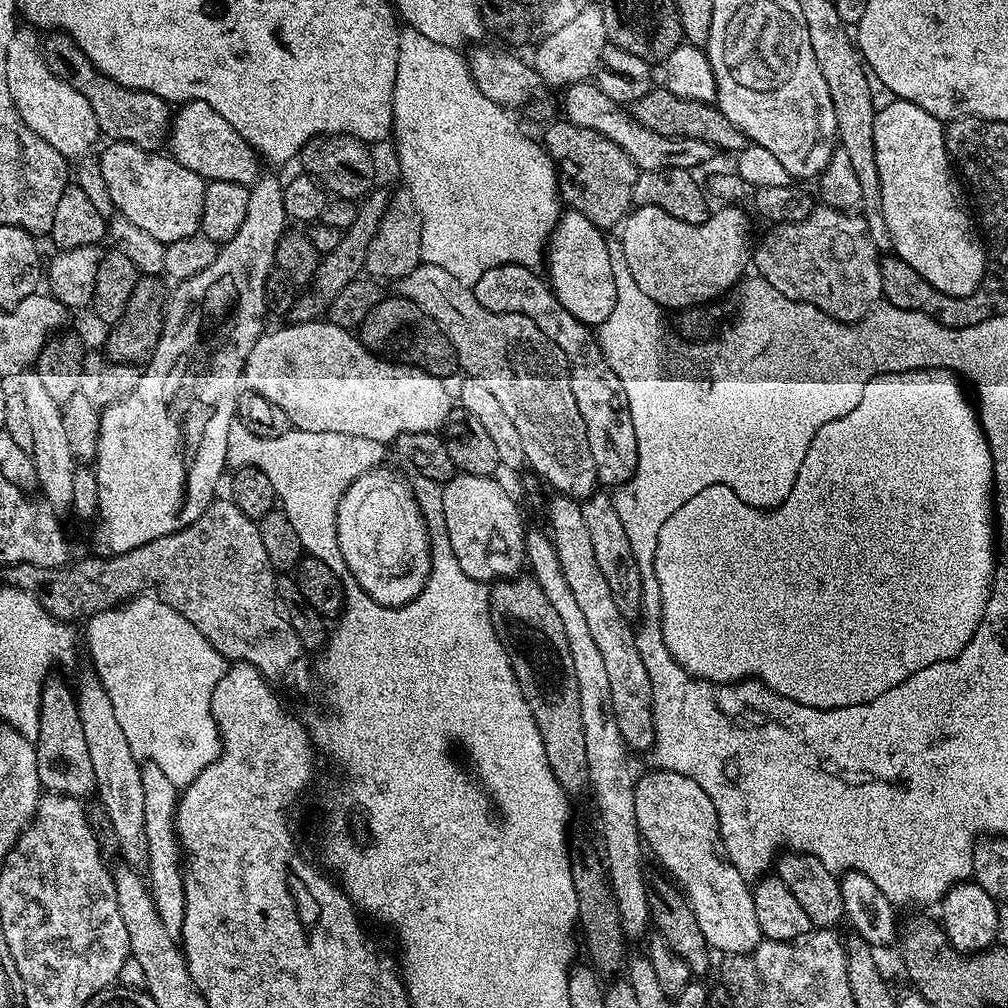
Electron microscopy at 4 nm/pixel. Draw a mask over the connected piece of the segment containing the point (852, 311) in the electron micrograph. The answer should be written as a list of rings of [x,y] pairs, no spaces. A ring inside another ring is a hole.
[[[816,206],[811,214],[798,222],[778,224],[767,230],[769,232],[765,234],[764,241],[755,245],[751,263],[754,265],[755,275],[770,282],[770,286],[774,286],[778,294],[786,294],[786,298],[806,302],[822,310],[830,318],[841,320],[843,324],[857,324],[881,303],[884,295],[880,273],[882,256],[863,215],[855,211]]]

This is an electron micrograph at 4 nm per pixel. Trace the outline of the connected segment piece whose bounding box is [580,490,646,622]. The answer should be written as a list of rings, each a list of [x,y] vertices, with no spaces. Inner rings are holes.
[[[603,491],[593,492],[581,503],[582,522],[586,522],[594,559],[598,561],[598,567],[610,586],[610,594],[614,594],[614,602],[618,602],[618,610],[624,615],[624,619],[632,622],[641,615],[646,603],[644,573],[638,570],[634,550],[630,550],[630,538],[626,538],[626,529],[622,526],[622,518],[618,518],[618,510],[612,504],[612,496]]]

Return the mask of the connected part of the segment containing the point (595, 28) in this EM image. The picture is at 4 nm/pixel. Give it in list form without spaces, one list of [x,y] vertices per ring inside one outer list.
[[[592,3],[581,10],[566,26],[548,32],[545,40],[536,48],[534,67],[545,85],[557,84],[560,90],[574,84],[583,84],[596,71],[596,63],[608,43],[604,9],[599,3]]]

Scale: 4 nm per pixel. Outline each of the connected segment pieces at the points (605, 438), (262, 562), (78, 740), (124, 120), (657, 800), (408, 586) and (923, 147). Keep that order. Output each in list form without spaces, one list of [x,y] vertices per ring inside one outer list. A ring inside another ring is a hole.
[[[503,264],[494,266],[494,270],[486,270],[478,282],[471,285],[471,290],[491,312],[513,312],[522,314],[546,334],[559,348],[564,351],[564,357],[568,359],[568,366],[572,373],[572,393],[578,402],[578,410],[582,410],[582,422],[586,422],[586,438],[590,442],[590,454],[594,454],[594,466],[596,467],[596,478],[601,485],[612,484],[619,486],[627,484],[631,480],[634,470],[638,466],[638,442],[634,438],[634,422],[630,418],[630,406],[626,398],[626,390],[622,390],[622,378],[610,370],[610,362],[600,349],[600,343],[596,340],[596,333],[589,325],[582,323],[570,310],[558,302],[558,298],[551,290],[551,287],[543,279],[536,277],[537,273],[530,268],[524,268],[520,264]]]
[[[231,498],[220,499],[213,499],[208,509],[190,526],[174,534],[154,538],[154,542],[146,542],[146,546],[138,546],[126,554],[106,557],[89,554],[77,568],[13,564],[7,569],[7,583],[30,594],[51,616],[61,622],[75,621],[75,616],[80,616],[83,612],[92,614],[97,610],[115,608],[135,600],[137,596],[149,596],[182,614],[182,618],[191,622],[192,627],[208,639],[210,646],[214,646],[214,650],[225,661],[254,666],[277,689],[304,692],[314,681],[310,660],[308,664],[309,653],[302,646],[298,634],[294,634],[294,626],[290,626],[284,606],[276,597],[278,573],[272,567],[270,558],[266,558],[259,523],[242,514],[242,510],[238,510]]]
[[[56,674],[49,675],[40,691],[40,721],[34,743],[41,789],[48,794],[85,798],[95,793],[96,782],[85,731],[76,708],[76,697],[71,683],[68,685],[66,681],[59,680]]]
[[[49,31],[45,36],[48,37],[43,37],[42,51],[46,66],[50,66],[50,74],[74,86],[74,90],[78,90],[78,94],[82,94],[82,98],[90,102],[94,118],[98,118],[100,131],[105,137],[109,136],[109,141],[133,144],[147,152],[160,152],[165,147],[174,115],[169,101],[149,92],[127,88],[114,82],[109,76],[103,76],[94,66],[94,62],[90,62],[90,58],[82,54],[74,38],[67,32]]]
[[[657,768],[651,771],[644,776],[642,774],[636,781],[634,812],[641,839],[687,895],[709,947],[716,952],[720,950],[719,953],[723,955],[751,955],[763,940],[761,926],[755,917],[752,888],[749,881],[719,850],[720,816],[714,808],[713,800],[688,775]]]
[[[371,470],[360,475],[345,494],[338,506],[341,518],[360,516],[360,540],[342,538],[342,550],[346,554],[344,569],[352,578],[352,584],[360,588],[359,596],[372,596],[372,602],[400,604],[406,606],[410,594],[419,594],[424,584],[424,574],[428,564],[432,562],[433,542],[430,530],[418,526],[412,520],[404,521],[400,516],[420,516],[418,503],[407,483],[402,484],[398,479]],[[380,519],[384,520],[384,536],[376,527]]]
[[[894,98],[890,106],[877,111],[874,118],[874,150],[878,178],[882,182],[882,218],[886,218],[891,251],[902,262],[906,262],[906,266],[918,270],[918,274],[922,274],[922,278],[926,278],[934,290],[942,290],[942,294],[969,296],[984,282],[984,274],[988,271],[988,254],[977,221],[973,213],[972,216],[968,213],[960,197],[961,181],[948,155],[944,130],[945,125],[941,120],[909,100]]]

